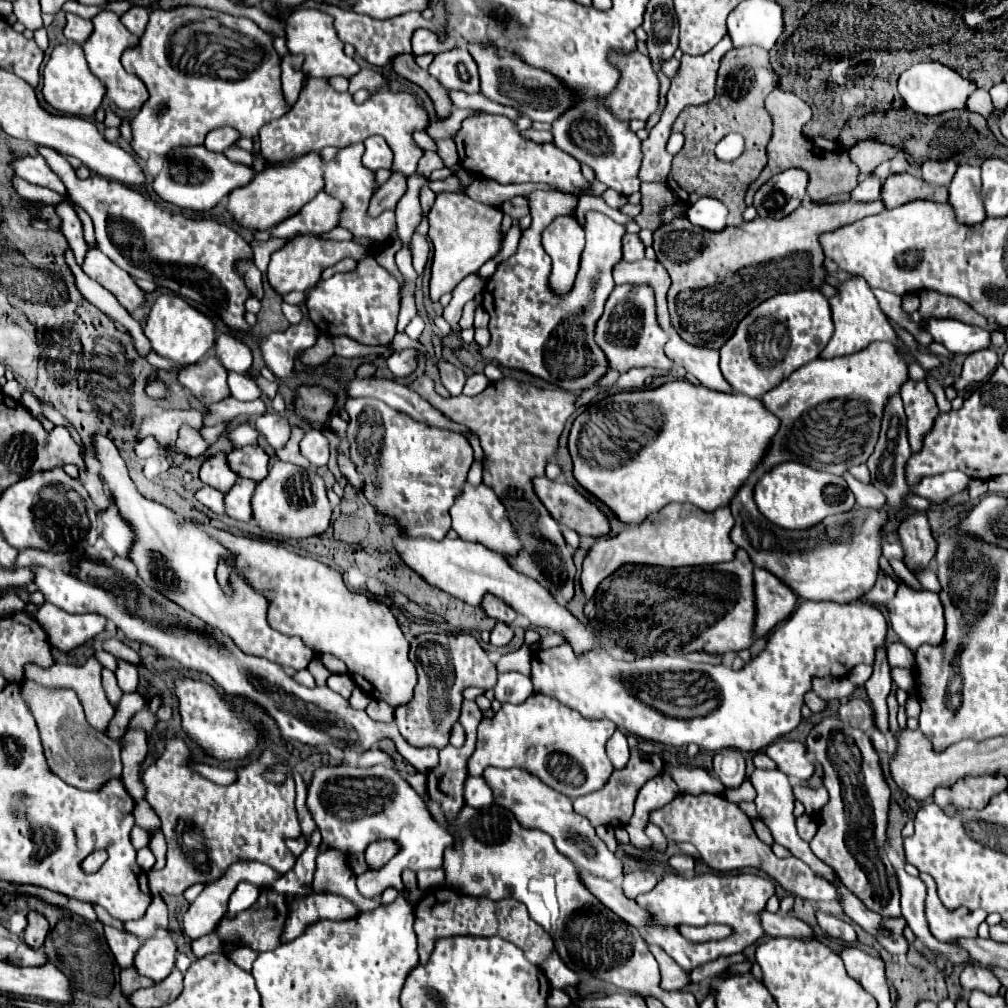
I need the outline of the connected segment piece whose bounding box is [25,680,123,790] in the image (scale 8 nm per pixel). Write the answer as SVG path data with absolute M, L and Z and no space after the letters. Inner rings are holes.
M25 682L27 686L27 702L31 702L31 712L35 714L35 722L39 722L39 732L43 738L47 762L59 778L83 788L97 790L107 778L121 774L121 748L107 734L95 730L83 712L83 706L73 690L51 690L43 688L35 682ZM93 738L93 744L91 744Z

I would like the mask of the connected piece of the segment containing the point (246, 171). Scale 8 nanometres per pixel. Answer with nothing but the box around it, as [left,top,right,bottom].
[153,144,255,210]

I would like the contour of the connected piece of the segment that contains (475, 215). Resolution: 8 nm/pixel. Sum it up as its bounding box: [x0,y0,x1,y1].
[429,192,503,300]

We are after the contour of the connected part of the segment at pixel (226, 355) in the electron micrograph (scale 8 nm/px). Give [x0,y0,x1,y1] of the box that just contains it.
[215,332,253,374]

